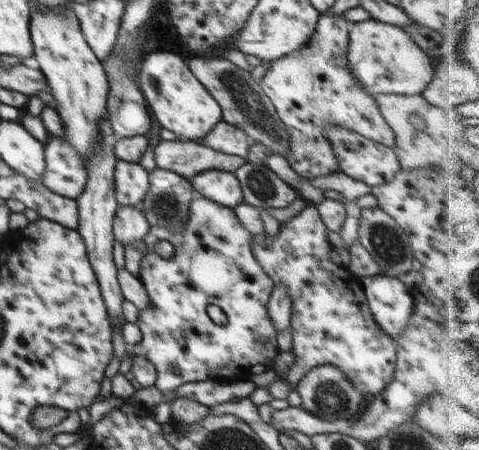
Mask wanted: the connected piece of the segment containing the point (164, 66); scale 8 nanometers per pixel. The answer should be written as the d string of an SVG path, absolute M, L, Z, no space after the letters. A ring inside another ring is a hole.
M150 53L140 59L137 71L147 105L164 129L174 129L174 133L182 139L200 141L212 132L216 123L222 121L219 103L190 72L187 61L182 57L174 53Z

